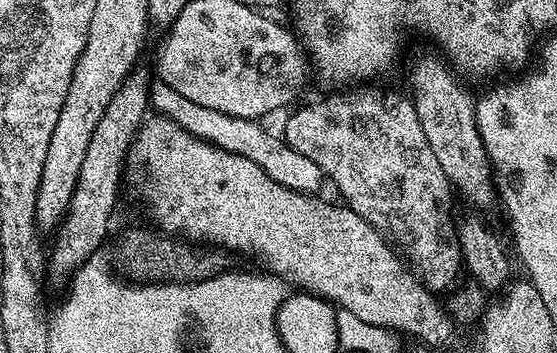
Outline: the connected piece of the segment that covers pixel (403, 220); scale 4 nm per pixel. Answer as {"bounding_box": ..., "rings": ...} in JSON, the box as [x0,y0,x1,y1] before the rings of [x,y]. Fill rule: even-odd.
{"bounding_box":[282,86,463,294],"rings":[[[358,86],[360,88],[356,90],[350,90],[342,94],[334,94],[324,100],[314,102],[298,111],[296,111],[286,122],[284,132],[282,132],[283,139],[288,143],[294,151],[310,158],[312,162],[316,162],[319,168],[323,170],[327,179],[330,182],[334,182],[338,186],[339,192],[346,200],[347,205],[354,210],[356,214],[361,216],[364,221],[368,222],[376,228],[377,231],[385,232],[389,239],[402,240],[404,243],[410,245],[407,255],[411,260],[411,263],[415,266],[417,273],[426,285],[434,294],[440,294],[440,291],[447,288],[451,289],[453,285],[457,283],[459,279],[459,272],[463,269],[463,256],[460,253],[460,248],[457,243],[453,241],[444,242],[446,232],[444,226],[450,222],[450,206],[452,204],[452,195],[454,190],[446,178],[445,171],[442,170],[442,166],[439,165],[438,158],[434,155],[434,150],[430,147],[430,142],[426,139],[426,134],[423,133],[422,124],[418,119],[418,112],[415,103],[409,97],[402,97],[398,94],[388,94],[382,90],[376,88],[368,88],[372,86]]]}

